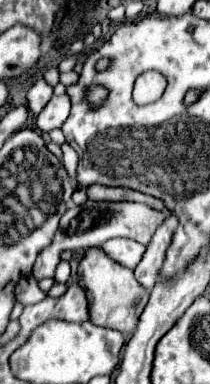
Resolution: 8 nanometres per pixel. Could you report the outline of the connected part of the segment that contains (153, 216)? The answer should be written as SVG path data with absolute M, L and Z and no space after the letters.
M86 201L84 205L74 205L72 209L68 209L62 219L60 219L60 227L54 235L54 241L40 251L36 265L34 265L34 279L44 279L44 277L54 277L54 269L60 261L60 251L68 249L68 251L80 251L92 245L102 245L108 239L116 239L116 237L126 237L126 239L134 239L142 245L148 245L148 231L154 231L160 225L160 211L144 205L144 203L132 203L132 201Z

